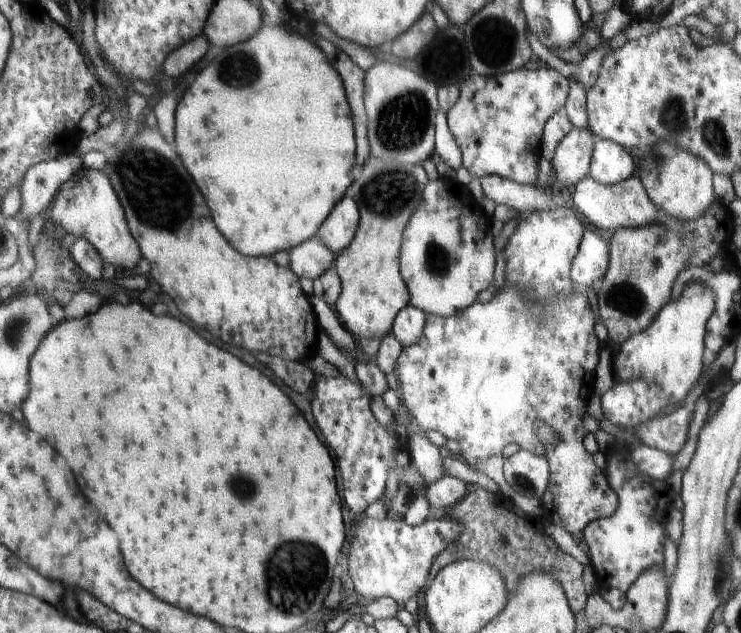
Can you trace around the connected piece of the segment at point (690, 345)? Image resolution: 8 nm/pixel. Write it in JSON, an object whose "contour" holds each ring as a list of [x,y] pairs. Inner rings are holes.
{"contour":[[[702,282],[688,284],[680,298],[660,310],[647,330],[634,334],[620,345],[618,354],[613,356],[614,382],[630,383],[636,378],[648,378],[660,386],[660,394],[668,402],[680,404],[703,376],[706,322],[714,313],[714,306],[714,294]]]}

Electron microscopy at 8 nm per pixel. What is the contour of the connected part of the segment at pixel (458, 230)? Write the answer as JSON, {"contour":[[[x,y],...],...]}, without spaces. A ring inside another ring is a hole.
{"contour":[[[456,178],[426,182],[422,200],[404,228],[399,257],[409,305],[425,314],[448,318],[466,310],[480,292],[490,288],[497,256],[490,231],[493,218]]]}

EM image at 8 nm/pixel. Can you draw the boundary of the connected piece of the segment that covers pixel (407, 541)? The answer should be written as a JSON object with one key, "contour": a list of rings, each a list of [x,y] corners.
{"contour":[[[448,516],[427,520],[419,526],[410,526],[404,519],[382,521],[365,518],[360,520],[353,534],[350,550],[349,573],[354,590],[361,602],[378,598],[392,598],[399,608],[417,596],[429,579],[430,570],[440,552],[444,552],[460,536],[462,522]]]}

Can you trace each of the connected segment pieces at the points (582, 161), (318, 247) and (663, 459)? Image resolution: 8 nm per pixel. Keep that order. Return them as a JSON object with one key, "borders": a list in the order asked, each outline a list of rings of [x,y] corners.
{"borders":[[[[586,126],[582,128],[572,128],[558,144],[551,166],[556,174],[556,183],[560,182],[567,189],[575,186],[589,176],[590,162],[594,144],[596,144],[596,134]]],[[[316,236],[297,245],[290,254],[290,269],[296,277],[314,281],[335,263],[336,256]]],[[[643,443],[632,451],[632,461],[640,473],[649,479],[665,481],[674,471],[672,467],[673,458],[670,454],[664,454],[662,450],[657,450]]]]}

